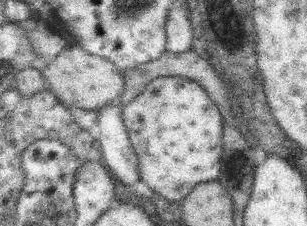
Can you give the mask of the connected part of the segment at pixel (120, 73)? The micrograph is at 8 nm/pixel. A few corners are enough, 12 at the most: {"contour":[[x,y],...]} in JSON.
{"contour":[[72,43],[42,69],[69,107],[121,100],[126,72]]}

